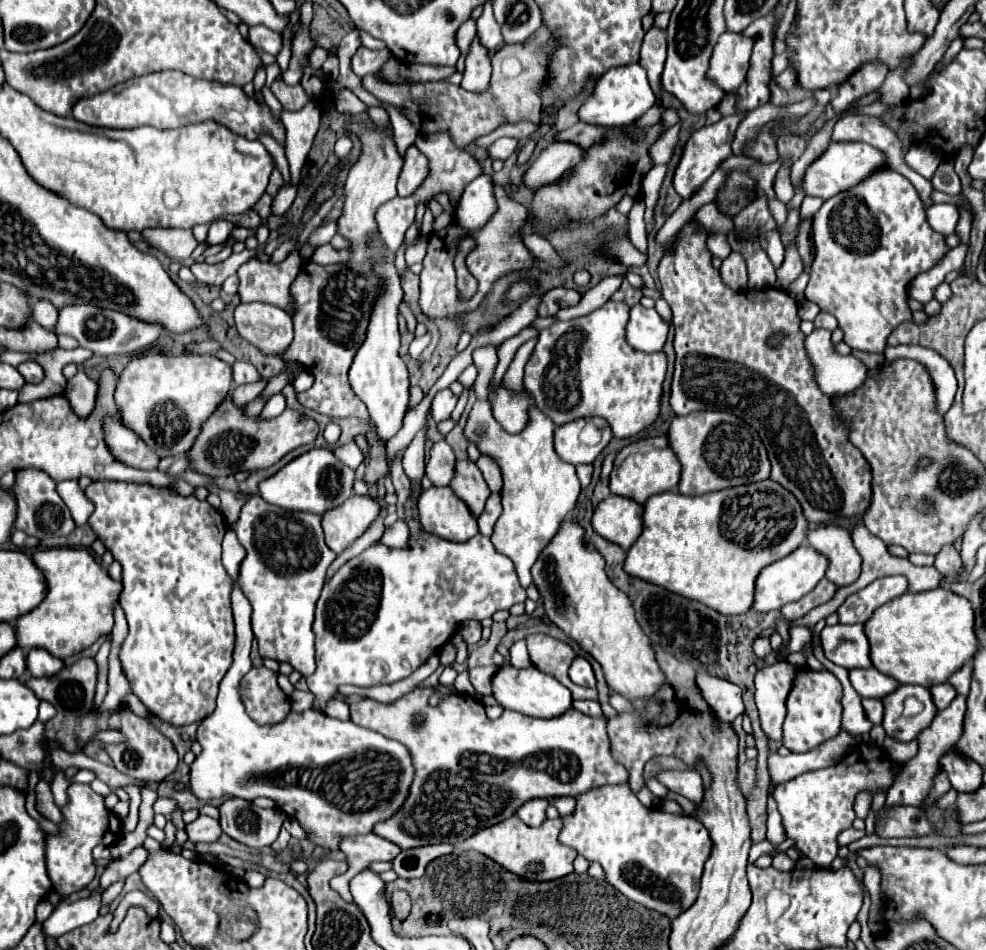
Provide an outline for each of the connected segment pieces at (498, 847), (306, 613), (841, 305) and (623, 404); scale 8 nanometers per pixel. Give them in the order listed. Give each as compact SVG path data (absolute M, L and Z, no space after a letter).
M517 816L507 818L505 822L499 822L495 826L489 826L477 834L473 834L471 838L455 844L457 850L475 850L481 852L485 856L489 856L491 860L495 860L497 864L501 864L503 868L507 868L509 872L519 874L521 878L527 880L555 880L561 876L567 876L573 872L573 860L577 856L577 852L565 844L561 844L557 840L557 834L561 830L561 820L545 820L541 826L531 828L525 822L521 822Z
M251 496L231 528L247 550L239 572L239 586L253 606L251 624L261 658L289 662L307 678L315 670L315 638L311 630L315 602L321 594L325 572L335 560L335 552L327 548L323 538L321 516L283 510L261 496Z
M881 170L865 182L853 186L845 194L833 196L813 216L813 244L815 258L811 264L809 284L805 298L815 302L823 312L833 314L839 320L839 328L845 334L845 342L853 350L883 352L889 334L903 322L911 322L909 308L909 282L927 270L931 270L947 252L945 236L931 230L925 220L925 206L915 186L895 170Z
M609 300L587 316L557 322L541 330L539 342L525 366L523 382L537 408L551 418L555 426L599 416L609 422L615 438L629 438L659 418L667 356L665 352L645 354L633 350L625 342L627 320L629 306Z

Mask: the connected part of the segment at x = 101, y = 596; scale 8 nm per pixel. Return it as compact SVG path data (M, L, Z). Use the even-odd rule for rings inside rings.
M49 548L49 550L35 552L33 560L43 570L49 592L47 592L45 600L41 602L41 606L37 606L37 610L31 610L31 614L25 614L15 622L19 648L23 648L23 650L45 648L53 656L65 660L65 658L89 648L99 636L107 636L111 632L113 604L117 602L123 586L121 586L121 582L111 580L111 576L97 564L97 560L93 558L93 554L89 550L85 550L85 548L79 548L79 550L77 548Z

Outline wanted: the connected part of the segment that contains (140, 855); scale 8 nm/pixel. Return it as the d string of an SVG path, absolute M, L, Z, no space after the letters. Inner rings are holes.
M139 846L131 851L125 858L109 862L101 874L101 886L107 888L111 884L122 878L127 878L130 874L138 871L144 864L148 856L144 846Z

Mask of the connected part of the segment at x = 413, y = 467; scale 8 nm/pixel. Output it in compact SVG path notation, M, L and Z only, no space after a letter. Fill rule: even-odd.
M425 428L421 432L417 432L417 436L413 438L413 442L407 446L405 454L403 454L403 468L405 474L411 482L421 482L423 478L423 466L425 466Z

